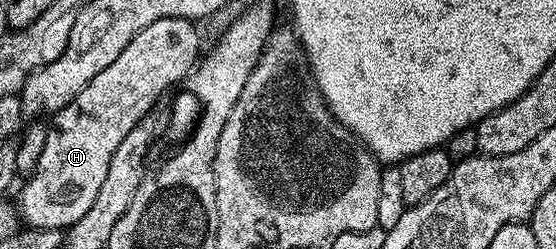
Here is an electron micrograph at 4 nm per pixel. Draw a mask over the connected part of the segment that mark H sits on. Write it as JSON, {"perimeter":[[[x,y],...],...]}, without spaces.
{"perimeter":[[[191,18],[154,20],[150,28],[142,28],[142,32],[138,32],[138,36],[134,36],[134,40],[122,48],[122,56],[118,56],[108,68],[102,69],[82,88],[76,99],[54,114],[56,127],[45,136],[40,155],[36,158],[36,167],[28,183],[20,190],[18,218],[25,227],[64,232],[86,216],[90,204],[94,204],[94,196],[98,196],[98,188],[102,188],[102,180],[106,180],[106,172],[110,172],[110,156],[114,156],[118,144],[126,140],[126,134],[165,97],[164,93],[175,82],[183,83],[192,74],[202,54],[196,26],[197,23]]]}

